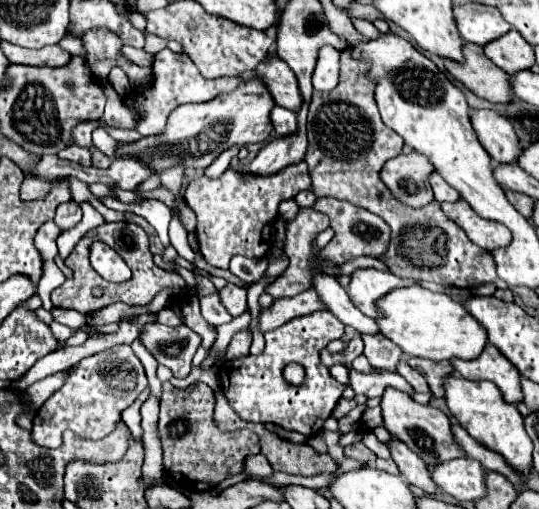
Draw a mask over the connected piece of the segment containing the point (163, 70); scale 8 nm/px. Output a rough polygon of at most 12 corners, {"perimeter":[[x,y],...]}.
{"perimeter":[[185,53],[155,55],[153,83],[123,103],[135,131],[161,133],[183,103],[231,93],[243,77],[205,79]]}

